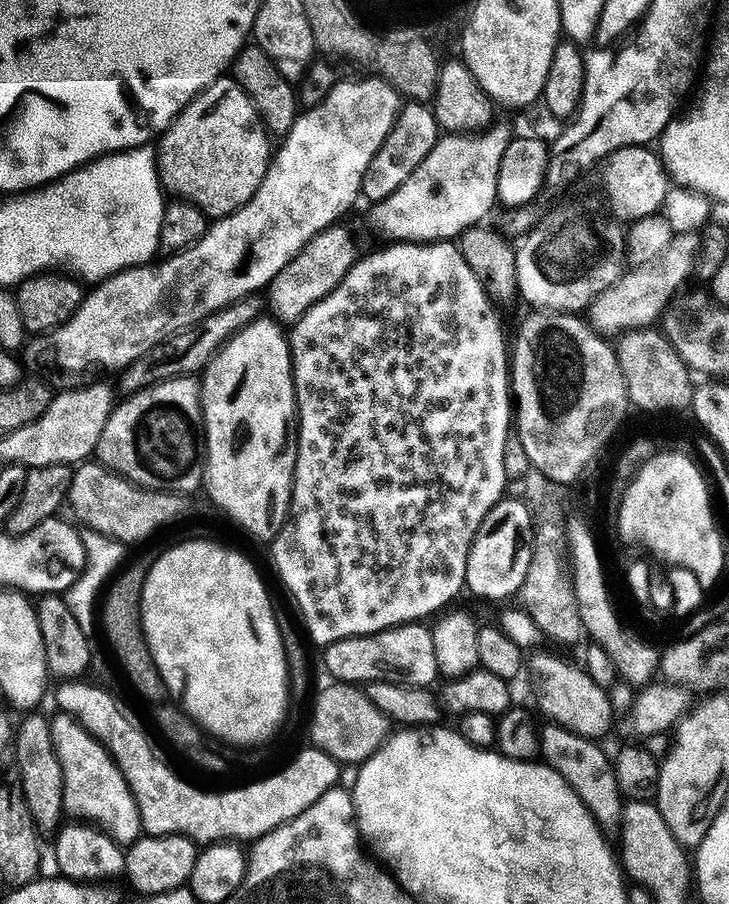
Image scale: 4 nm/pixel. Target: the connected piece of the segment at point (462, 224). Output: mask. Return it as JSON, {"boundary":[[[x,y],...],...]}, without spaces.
{"boundary":[[[499,124],[479,134],[445,135],[406,186],[389,200],[384,200],[371,209],[373,226],[378,231],[385,232],[392,242],[438,244],[455,241],[471,228],[483,225],[487,221],[484,219],[491,214],[492,207],[497,207],[500,172],[510,153],[508,143],[511,145],[514,140],[511,130],[506,125]]]}

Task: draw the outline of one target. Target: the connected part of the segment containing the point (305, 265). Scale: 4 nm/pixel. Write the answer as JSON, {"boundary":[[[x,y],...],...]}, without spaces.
{"boundary":[[[333,226],[318,234],[318,238],[314,238],[314,242],[310,242],[310,246],[294,262],[290,262],[290,266],[286,266],[278,278],[272,280],[270,312],[277,321],[295,322],[302,319],[311,308],[334,294],[334,290],[342,287],[347,280],[362,254],[351,230],[344,227]]]}

